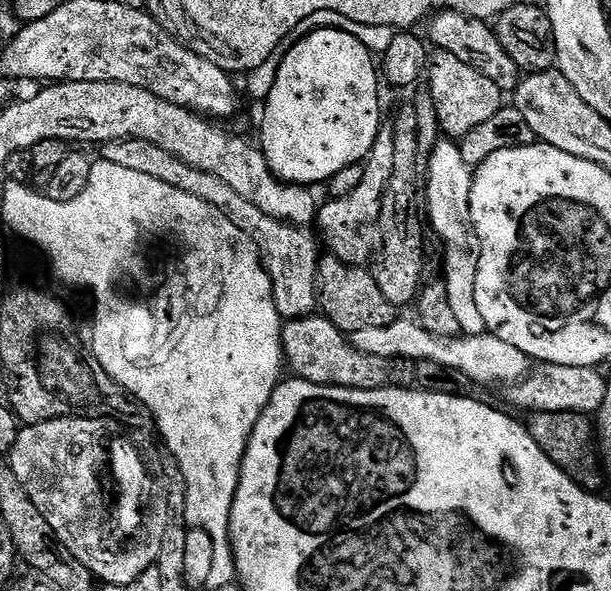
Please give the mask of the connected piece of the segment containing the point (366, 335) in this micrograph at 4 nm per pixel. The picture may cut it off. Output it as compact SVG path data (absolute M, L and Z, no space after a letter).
M393 319L385 326L366 328L349 334L349 341L360 352L383 358L410 358L426 360L466 374L477 385L511 384L520 381L532 369L532 360L519 352L518 348L487 332L483 334L461 334L458 337L438 337L426 332L413 319Z

